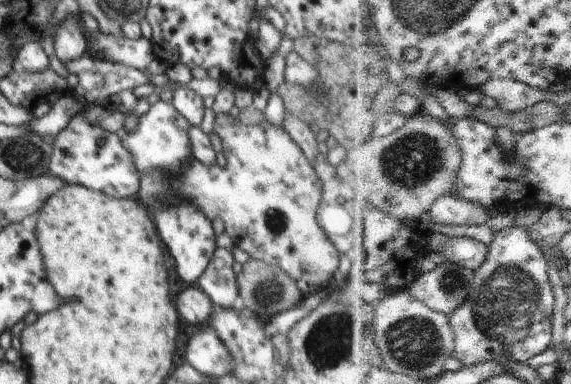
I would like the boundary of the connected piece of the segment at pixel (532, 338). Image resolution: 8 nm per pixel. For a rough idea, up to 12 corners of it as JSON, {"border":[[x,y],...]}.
{"border":[[505,228],[452,317],[467,367],[553,345],[551,264]]}

